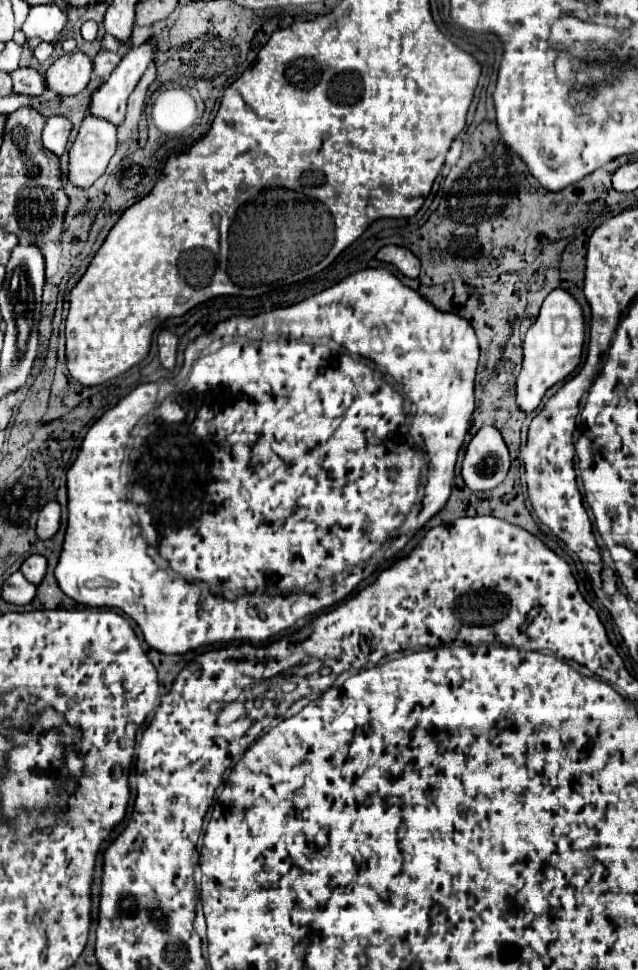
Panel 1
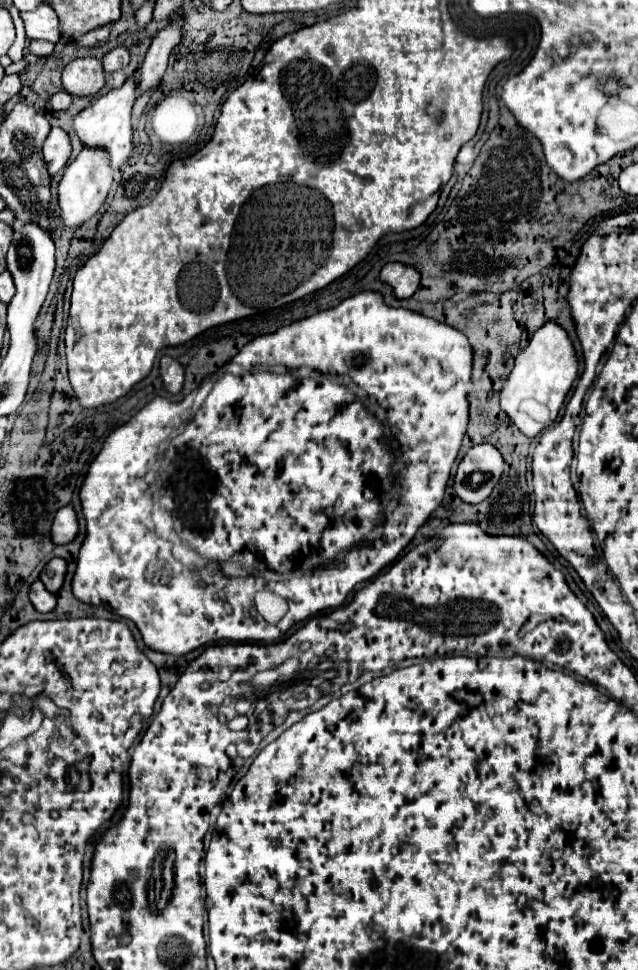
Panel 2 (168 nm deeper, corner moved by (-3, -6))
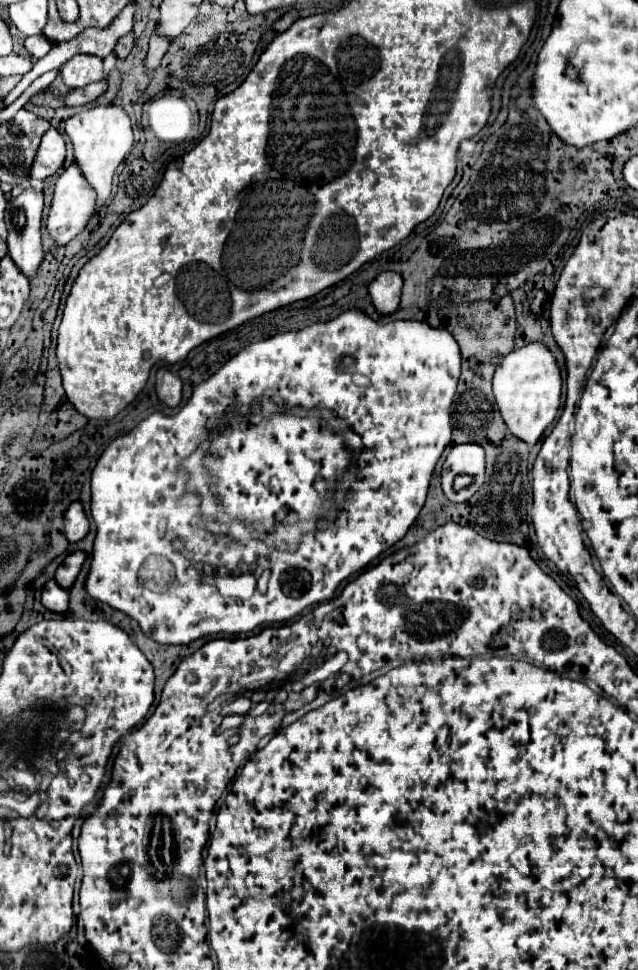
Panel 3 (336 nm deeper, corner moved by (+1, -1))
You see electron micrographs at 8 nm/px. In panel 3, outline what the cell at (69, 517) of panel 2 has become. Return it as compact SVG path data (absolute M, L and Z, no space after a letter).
M72 501L64 513L64 535L70 543L80 541L88 533L88 519L78 501Z

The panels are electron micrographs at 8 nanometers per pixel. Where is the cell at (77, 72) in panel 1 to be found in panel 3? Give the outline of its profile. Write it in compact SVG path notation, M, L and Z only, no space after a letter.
M74 55L70 61L66 61L60 69L62 79L68 89L78 89L94 81L102 81L102 59L94 55Z

